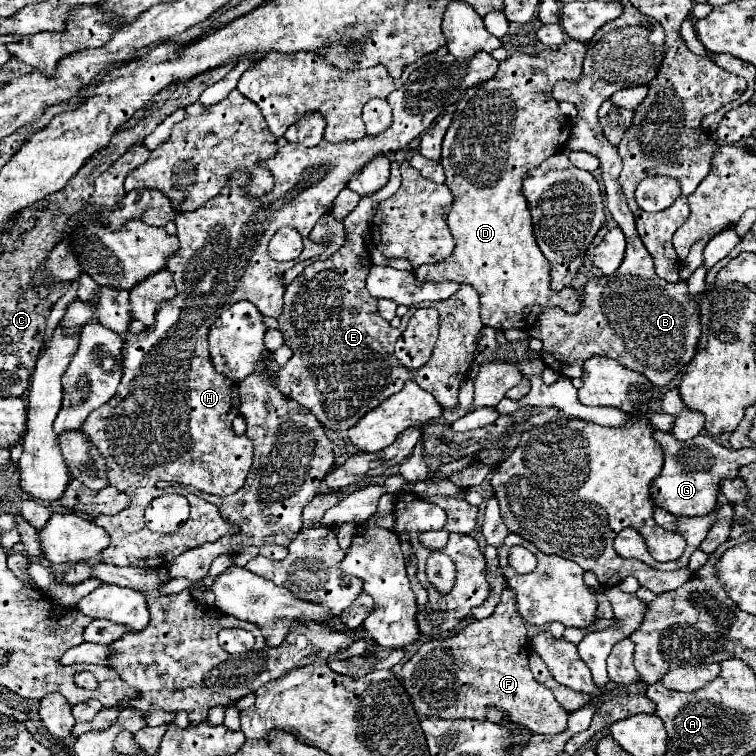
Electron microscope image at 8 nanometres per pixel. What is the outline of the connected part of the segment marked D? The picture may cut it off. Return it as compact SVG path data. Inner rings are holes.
M568 41L558 49L544 49L540 55L512 53L508 59L500 61L496 75L488 83L480 83L466 91L468 107L456 111L452 127L448 127L442 141L442 167L446 173L446 185L454 195L452 209L448 213L448 227L456 241L452 255L436 265L426 265L416 269L416 277L422 281L460 281L470 283L480 293L480 319L484 325L494 329L528 329L536 323L538 315L554 305L570 311L580 309L580 295L572 287L560 291L550 289L550 263L536 245L532 233L532 219L528 203L522 193L522 179L526 171L538 167L544 159L560 151L568 139L566 117L558 111L558 101L550 95L552 85L560 79L578 81L582 75L586 45L580 41Z

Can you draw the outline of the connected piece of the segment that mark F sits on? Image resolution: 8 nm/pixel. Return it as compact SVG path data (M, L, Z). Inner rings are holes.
M504 589L500 603L496 605L490 617L482 621L472 621L454 635L424 641L420 649L402 667L402 685L410 693L416 713L420 717L430 717L430 719L486 719L486 707L496 705L498 709L510 715L514 725L526 727L534 733L556 735L564 731L568 713L558 705L552 691L540 685L530 673L526 633L528 633L526 625L516 609L516 595L512 589Z

